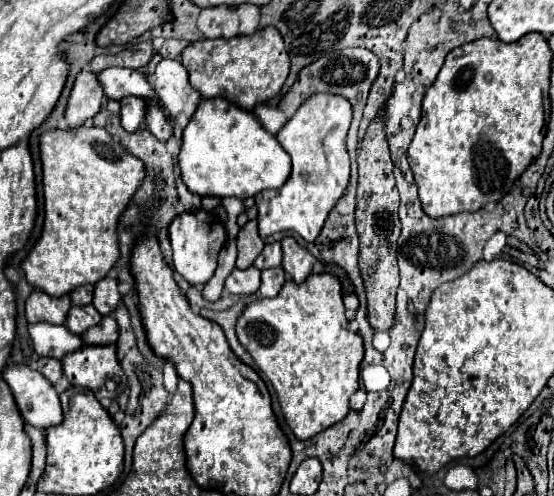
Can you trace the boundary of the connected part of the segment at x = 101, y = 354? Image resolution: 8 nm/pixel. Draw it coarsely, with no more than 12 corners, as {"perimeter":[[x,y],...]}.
{"perimeter":[[83,344],[63,360],[73,386],[103,398],[129,390],[115,344]]}

